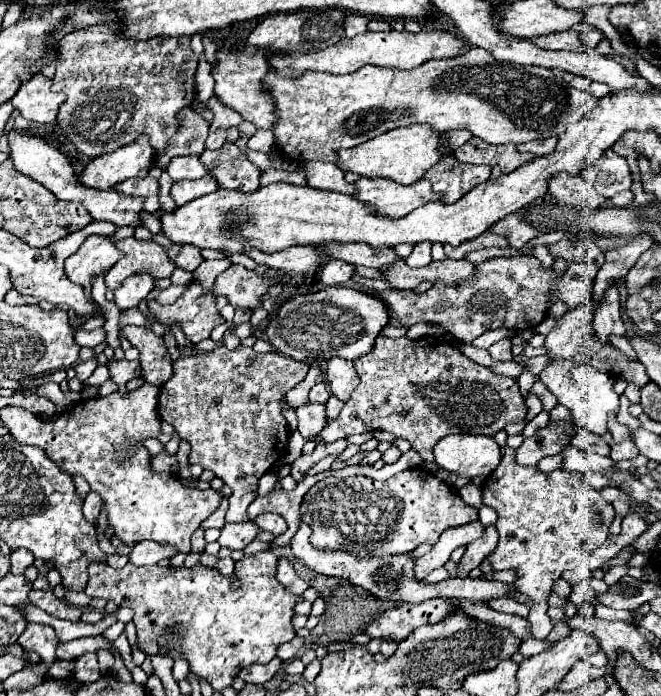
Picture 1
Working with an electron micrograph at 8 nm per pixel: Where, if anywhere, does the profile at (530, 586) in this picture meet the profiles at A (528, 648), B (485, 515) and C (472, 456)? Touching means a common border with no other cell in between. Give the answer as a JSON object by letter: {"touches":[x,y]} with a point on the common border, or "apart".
{"A":{"touches":[538,639]},"B":{"touches":[492,509]},"C":{"touches":[498,464]}}

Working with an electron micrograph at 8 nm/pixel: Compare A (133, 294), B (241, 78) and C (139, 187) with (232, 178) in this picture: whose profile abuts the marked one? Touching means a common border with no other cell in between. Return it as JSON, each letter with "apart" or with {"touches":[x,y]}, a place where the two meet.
{"A":"apart","B":"apart","C":"apart"}

